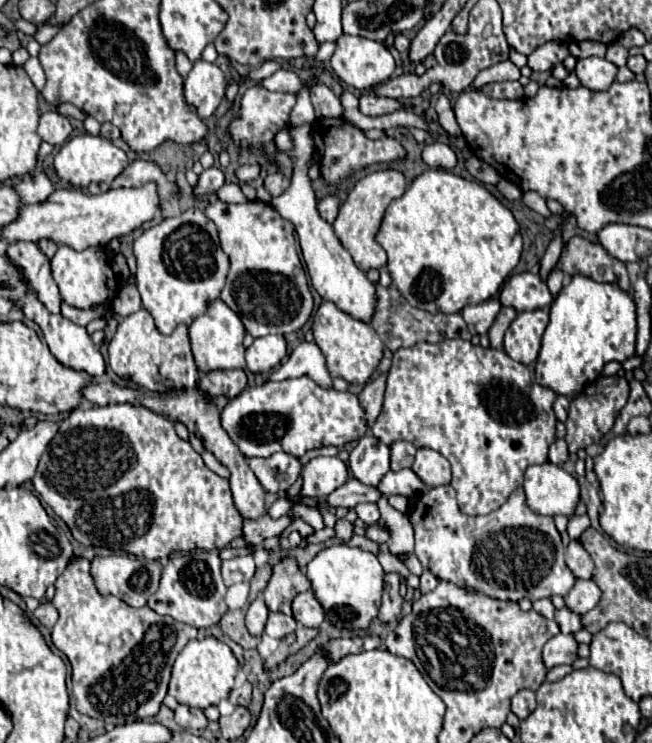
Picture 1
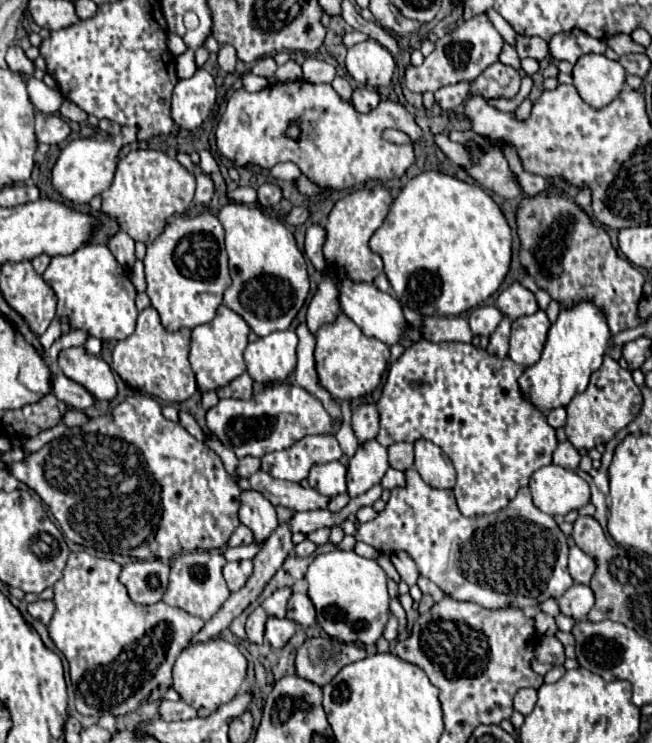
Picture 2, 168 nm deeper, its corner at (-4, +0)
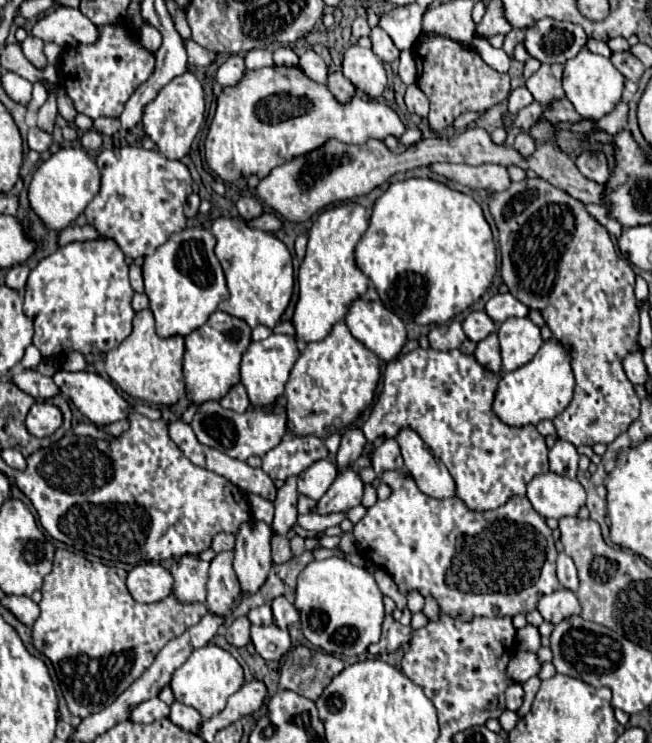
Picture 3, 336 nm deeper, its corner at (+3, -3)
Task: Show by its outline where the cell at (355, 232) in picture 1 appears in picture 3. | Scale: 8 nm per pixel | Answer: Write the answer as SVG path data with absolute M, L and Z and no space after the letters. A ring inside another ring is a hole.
M347 202L323 210L309 230L307 254L299 266L299 300L293 314L295 338L301 342L323 340L333 324L345 320L349 306L367 292L369 278L357 270L353 250L369 224L367 210L359 204Z

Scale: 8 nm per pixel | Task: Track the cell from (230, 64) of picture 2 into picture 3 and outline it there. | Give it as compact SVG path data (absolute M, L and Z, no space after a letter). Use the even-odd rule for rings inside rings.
M183 40L185 44L185 52L187 52L187 60L189 64L195 64L195 66L207 66L215 60L215 52L205 52L197 42L193 40Z

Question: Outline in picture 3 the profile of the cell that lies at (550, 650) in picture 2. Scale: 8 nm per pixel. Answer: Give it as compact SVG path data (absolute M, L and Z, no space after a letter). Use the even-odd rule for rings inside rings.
M515 652L505 668L505 674L509 676L509 680L513 684L523 684L525 680L529 680L531 676L539 674L539 660L537 654L533 652Z

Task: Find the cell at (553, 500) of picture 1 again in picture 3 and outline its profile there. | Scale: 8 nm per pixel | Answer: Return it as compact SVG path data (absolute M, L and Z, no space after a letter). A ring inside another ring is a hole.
M547 472L529 482L527 498L543 518L559 520L577 516L579 508L585 504L585 490L577 480Z

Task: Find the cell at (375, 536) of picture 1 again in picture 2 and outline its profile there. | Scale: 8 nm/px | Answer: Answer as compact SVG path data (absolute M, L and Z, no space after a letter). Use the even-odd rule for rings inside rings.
M408 469L406 487L394 489L390 501L386 503L386 509L380 511L374 521L362 523L354 537L356 541L364 541L384 555L390 555L398 549L408 551L418 565L420 575L434 581L446 595L450 595L456 601L472 601L488 609L524 609L528 605L540 605L550 597L562 597L574 585L568 573L566 535L560 531L552 515L542 513L532 503L528 487L520 489L516 499L510 501L506 509L500 509L492 515L480 515L470 519L458 511L454 493L450 489L432 489L430 485L424 485L416 469Z

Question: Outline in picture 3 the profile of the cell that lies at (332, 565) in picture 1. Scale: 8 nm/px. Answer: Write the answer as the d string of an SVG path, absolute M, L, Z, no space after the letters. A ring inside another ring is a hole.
M345 558L313 560L297 578L295 608L301 616L303 636L335 656L359 656L369 644L381 636L381 624L385 618L383 594L375 584L375 578L359 566L353 566Z

